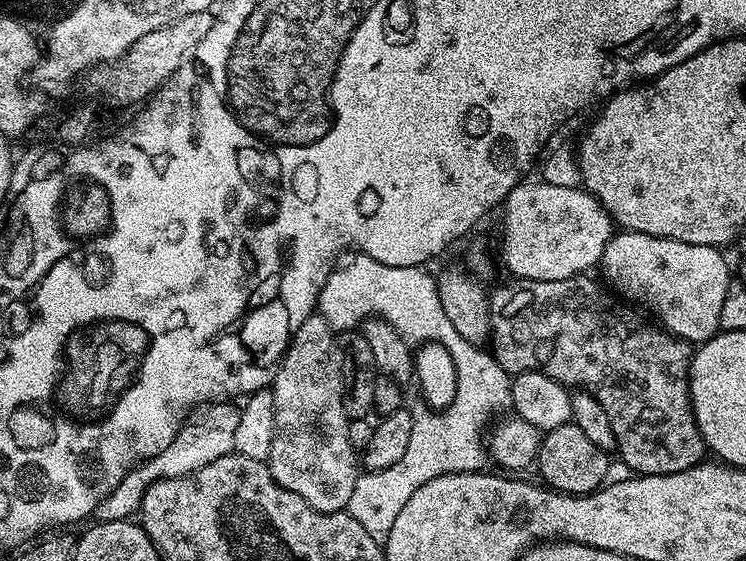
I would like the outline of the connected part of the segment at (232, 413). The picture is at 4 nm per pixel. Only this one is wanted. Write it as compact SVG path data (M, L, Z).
M225 402L205 407L201 412L204 413L200 417L197 415L195 419L185 423L184 427L178 430L174 442L170 442L170 446L166 446L166 450L162 450L162 454L144 460L137 468L132 468L130 474L126 474L126 478L122 478L120 485L96 507L94 516L99 523L132 520L139 513L140 503L146 490L150 490L150 486L154 482L185 476L202 466L210 466L210 462L233 451L234 434L238 431L240 408L235 403Z

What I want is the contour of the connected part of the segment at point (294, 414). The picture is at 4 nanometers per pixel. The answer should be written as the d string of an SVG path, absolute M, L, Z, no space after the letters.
M313 314L306 318L306 322L302 322L300 328L293 331L288 349L284 351L284 358L272 378L270 391L274 398L274 438L266 463L274 482L298 494L298 498L306 498L306 502L310 502L314 510L345 511L358 475L358 452L351 446L349 419L344 409L346 368L342 363L337 333L326 322L326 318Z

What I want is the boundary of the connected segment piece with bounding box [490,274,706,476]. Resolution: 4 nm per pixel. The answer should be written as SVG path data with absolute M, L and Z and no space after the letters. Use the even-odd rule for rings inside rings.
M581 274L557 280L516 278L511 281L513 284L491 289L492 356L510 374L545 372L569 389L583 390L598 398L602 410L610 417L610 426L614 426L619 459L624 460L633 473L661 476L690 470L706 456L706 445L694 418L688 385L693 345L680 336L673 336L659 323L643 320L634 309L627 308L632 306L613 295L599 279L591 280L590 277Z

